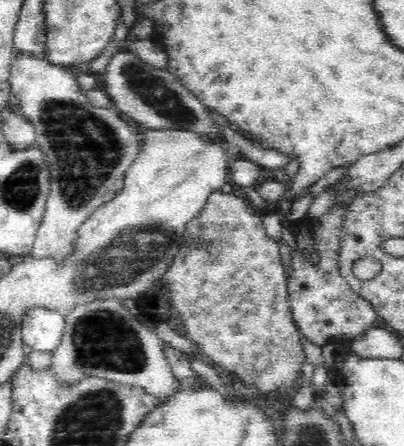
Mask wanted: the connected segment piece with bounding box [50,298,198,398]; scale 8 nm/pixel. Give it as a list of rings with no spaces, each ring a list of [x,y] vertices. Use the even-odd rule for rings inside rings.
[[[114,298],[90,301],[85,305],[74,307],[65,314],[63,337],[61,343],[52,352],[50,369],[54,371],[54,376],[57,376],[60,384],[74,384],[84,377],[93,376],[118,381],[122,385],[134,385],[144,389],[152,396],[168,398],[174,394],[178,381],[166,361],[164,353],[166,346],[179,349],[187,354],[198,352],[194,343],[179,335],[168,323],[159,322],[156,326],[145,325],[126,307],[124,300]]]

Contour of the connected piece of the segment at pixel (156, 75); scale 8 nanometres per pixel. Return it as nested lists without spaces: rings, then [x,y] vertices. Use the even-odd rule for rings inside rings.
[[[122,48],[118,54],[114,54],[105,73],[104,90],[109,94],[114,108],[148,129],[221,134],[219,119],[179,82],[179,77],[167,69],[152,68]]]

